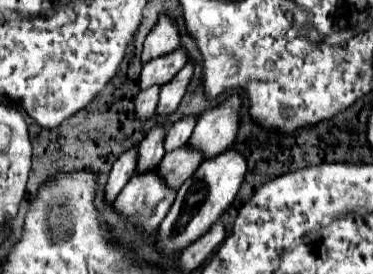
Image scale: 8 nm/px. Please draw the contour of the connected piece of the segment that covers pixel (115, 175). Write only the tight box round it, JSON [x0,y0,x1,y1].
[105,145,137,203]

